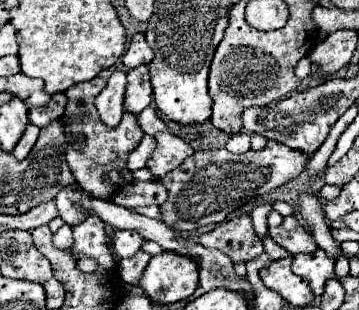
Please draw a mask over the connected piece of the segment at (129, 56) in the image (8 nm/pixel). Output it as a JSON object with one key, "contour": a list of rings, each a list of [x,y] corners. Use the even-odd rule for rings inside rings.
{"contour":[[[136,33],[132,39],[130,39],[130,45],[128,45],[128,51],[124,53],[122,57],[122,63],[126,69],[136,69],[140,65],[148,65],[154,57],[154,51],[148,47],[146,39],[142,33]]]}

